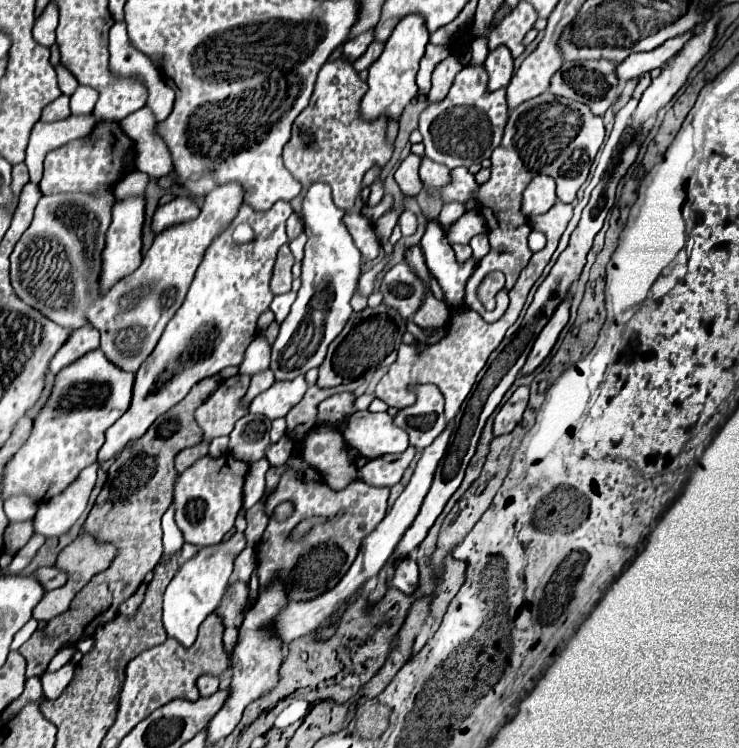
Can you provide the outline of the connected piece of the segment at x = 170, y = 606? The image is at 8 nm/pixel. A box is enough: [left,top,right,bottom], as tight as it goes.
[164,531,244,647]

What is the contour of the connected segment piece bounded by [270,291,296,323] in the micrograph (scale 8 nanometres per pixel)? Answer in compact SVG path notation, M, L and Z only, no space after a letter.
M294 291L284 293L284 295L276 295L276 297L274 297L274 301L272 301L270 309L274 311L274 315L276 315L276 321L278 321L278 323L282 323L282 321L284 321L284 317L288 315L290 305L294 303L294 299L296 299L296 293L294 293Z

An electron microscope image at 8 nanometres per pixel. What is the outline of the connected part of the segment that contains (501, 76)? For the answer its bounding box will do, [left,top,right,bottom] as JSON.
[486,45,514,91]

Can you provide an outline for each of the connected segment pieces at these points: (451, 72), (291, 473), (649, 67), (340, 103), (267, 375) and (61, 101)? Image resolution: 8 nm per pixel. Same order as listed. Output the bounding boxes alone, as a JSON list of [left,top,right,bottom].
[[428,57,462,101],[256,453,390,601],[616,33,694,81],[284,57,392,221],[242,369,274,405],[42,95,70,121]]

